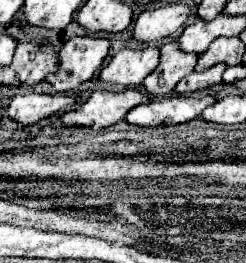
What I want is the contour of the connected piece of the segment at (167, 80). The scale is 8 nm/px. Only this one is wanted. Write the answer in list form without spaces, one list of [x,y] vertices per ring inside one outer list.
[[[172,40],[160,48],[160,64],[152,74],[144,78],[142,84],[150,94],[164,96],[174,90],[178,80],[182,80],[194,70],[196,60],[198,60],[196,54],[180,50],[178,40]]]

